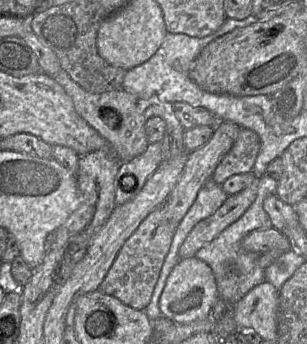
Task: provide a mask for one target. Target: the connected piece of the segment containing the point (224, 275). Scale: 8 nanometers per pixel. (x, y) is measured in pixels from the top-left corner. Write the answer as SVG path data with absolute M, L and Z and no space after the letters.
M267 174L259 178L254 202L234 223L224 229L213 241L202 247L196 257L205 262L212 270L219 298L228 306L235 306L251 289L266 281L266 271L260 266L262 254L247 252L243 249L242 239L250 232L273 228L268 213L264 209L267 197L276 193L278 182Z

